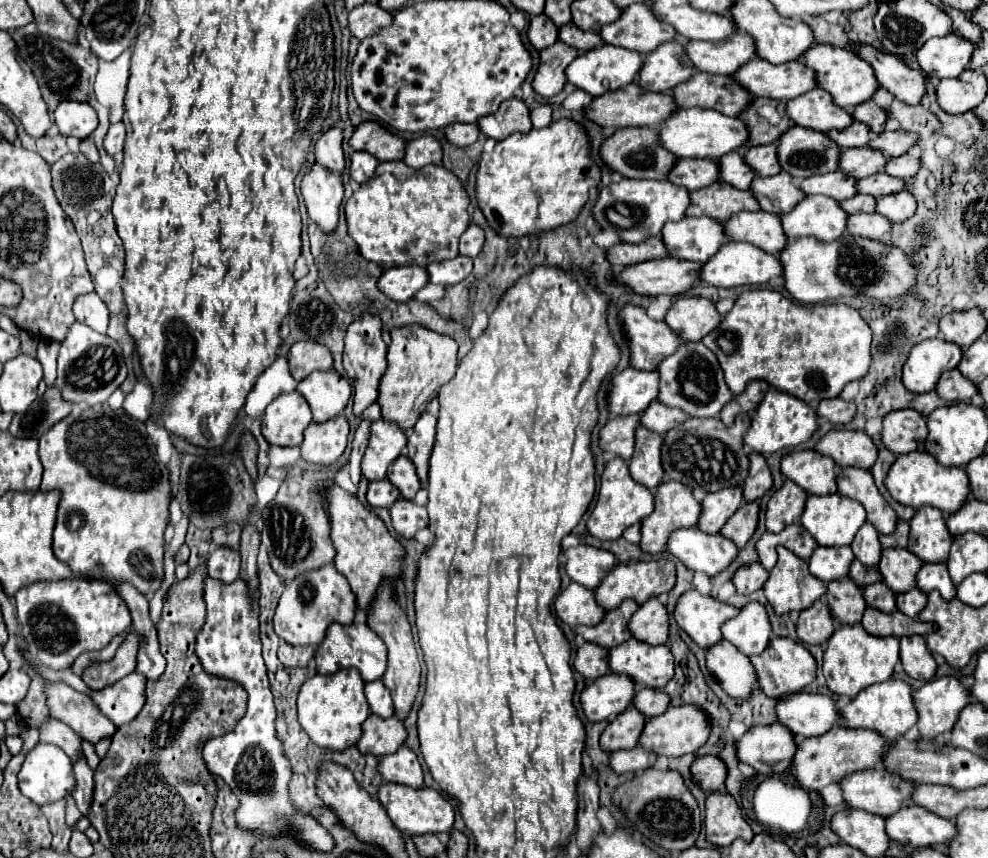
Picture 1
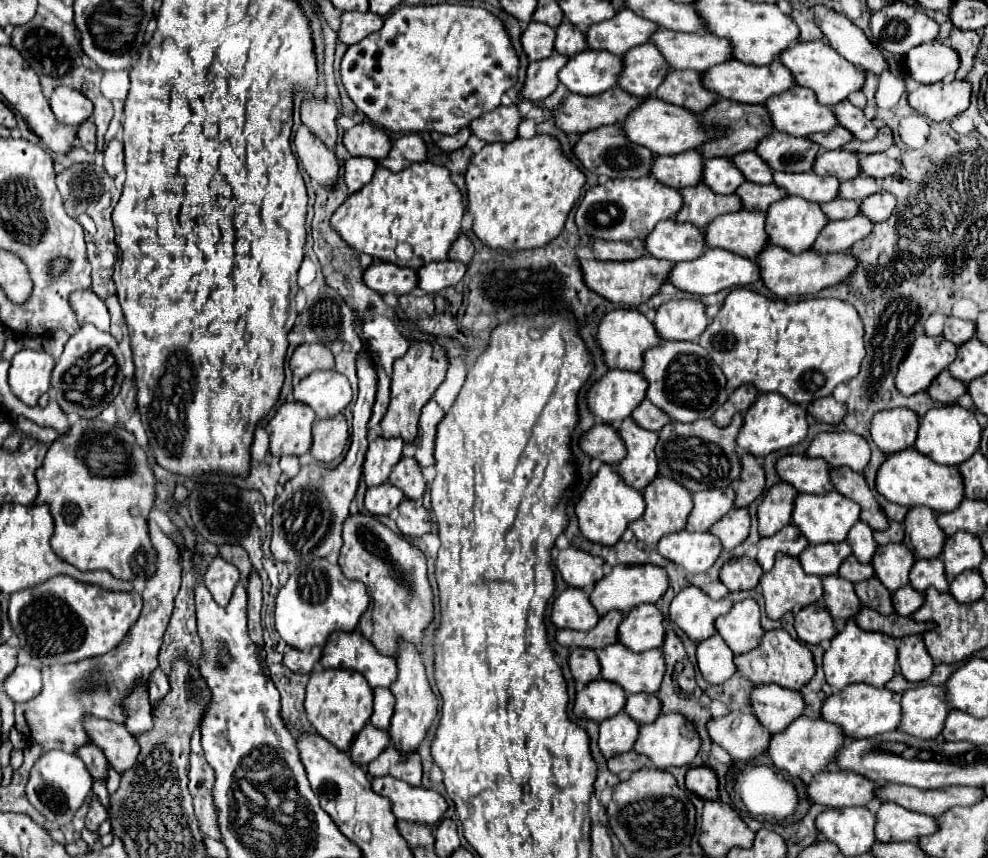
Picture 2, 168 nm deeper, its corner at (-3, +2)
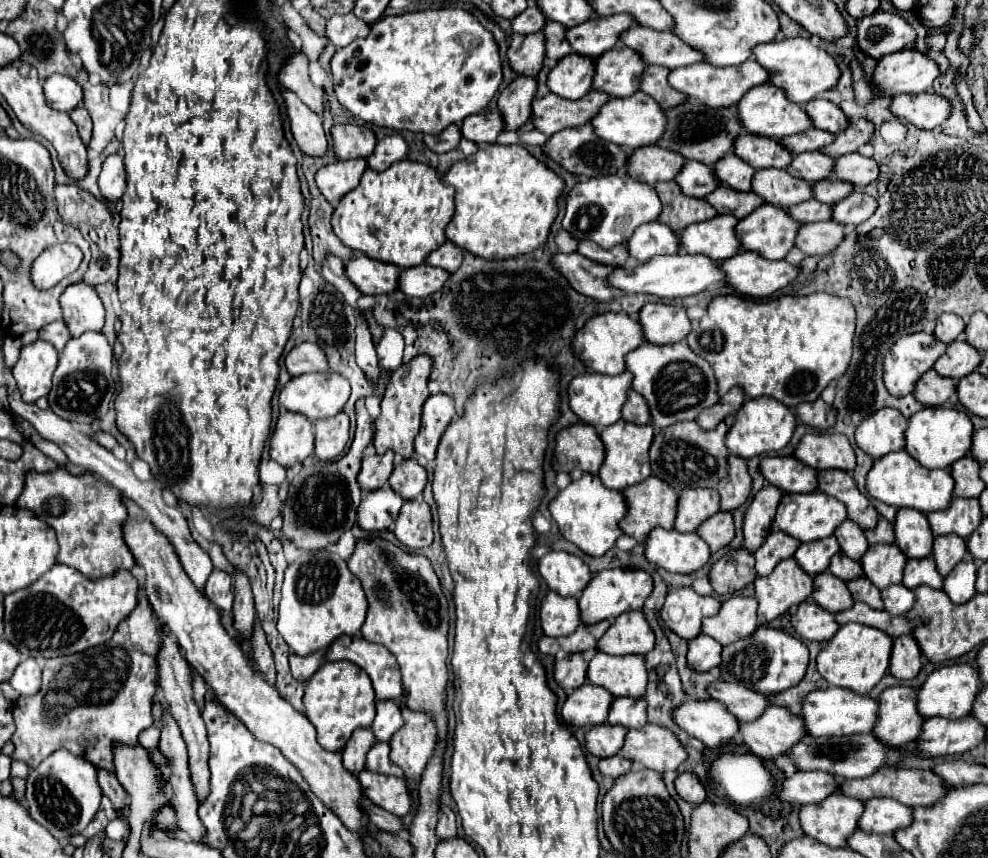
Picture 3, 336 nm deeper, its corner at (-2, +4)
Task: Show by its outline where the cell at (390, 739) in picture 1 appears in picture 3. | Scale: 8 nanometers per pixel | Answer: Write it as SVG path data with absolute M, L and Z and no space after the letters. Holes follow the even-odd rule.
M358 729L354 731L354 737L350 737L350 741L346 743L346 747L342 749L342 763L346 765L346 769L350 773L360 773L364 769L366 763L366 753L370 749L370 745L374 745L376 737L370 729Z

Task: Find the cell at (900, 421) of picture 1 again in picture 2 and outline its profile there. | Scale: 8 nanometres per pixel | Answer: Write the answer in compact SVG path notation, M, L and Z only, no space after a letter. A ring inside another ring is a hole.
M905 407L879 411L879 415L871 419L871 437L885 455L913 447L917 429L919 417Z

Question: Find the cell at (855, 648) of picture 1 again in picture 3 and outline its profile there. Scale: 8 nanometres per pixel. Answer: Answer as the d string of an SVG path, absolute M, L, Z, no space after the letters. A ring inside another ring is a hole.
M846 623L838 629L838 633L828 641L828 645L818 655L818 673L834 687L850 689L858 695L868 695L870 689L884 677L888 665L890 665L890 653L892 653L892 637L882 633L880 629L858 625L858 623Z

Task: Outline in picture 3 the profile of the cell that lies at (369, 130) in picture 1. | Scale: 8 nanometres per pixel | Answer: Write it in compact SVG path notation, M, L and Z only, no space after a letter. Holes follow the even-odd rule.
M334 125L332 127L332 149L340 161L368 157L374 151L376 137L368 127L360 125Z

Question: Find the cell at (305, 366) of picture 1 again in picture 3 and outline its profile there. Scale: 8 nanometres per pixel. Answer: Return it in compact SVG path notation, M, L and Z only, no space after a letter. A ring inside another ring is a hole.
M300 343L286 355L286 369L288 369L290 377L328 371L326 355L314 343Z

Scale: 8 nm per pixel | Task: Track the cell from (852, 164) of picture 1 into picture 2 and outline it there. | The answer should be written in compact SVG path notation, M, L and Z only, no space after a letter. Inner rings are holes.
M843 149L823 151L819 155L819 159L815 161L815 173L817 175L833 175L841 181L853 179L861 173L859 155L853 151L843 151Z

